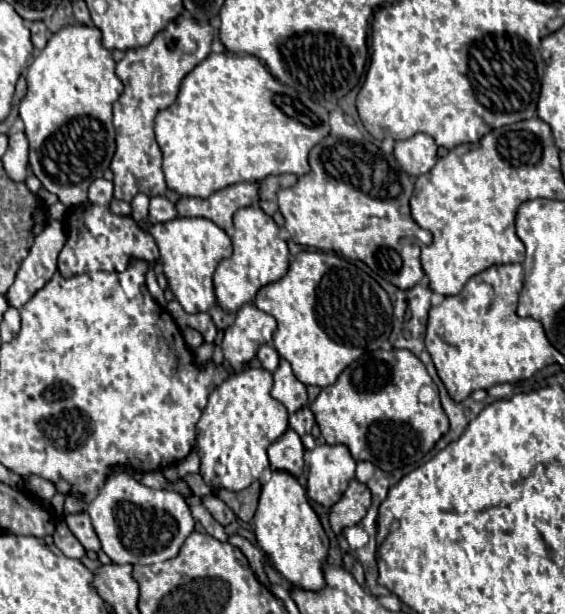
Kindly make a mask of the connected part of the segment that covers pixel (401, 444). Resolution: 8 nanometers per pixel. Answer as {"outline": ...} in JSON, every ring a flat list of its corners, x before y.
{"outline":[[397,348,389,352,377,350,357,358,341,372,335,384,325,386,317,400,311,404,311,412,315,414,321,436,325,438,327,444,345,444,357,462,367,460,381,468,383,472,393,472,397,468,419,462,449,430,449,420,439,400,433,400,431,404,421,404,417,400,417,394,425,384,433,386,433,380,413,352]]}

